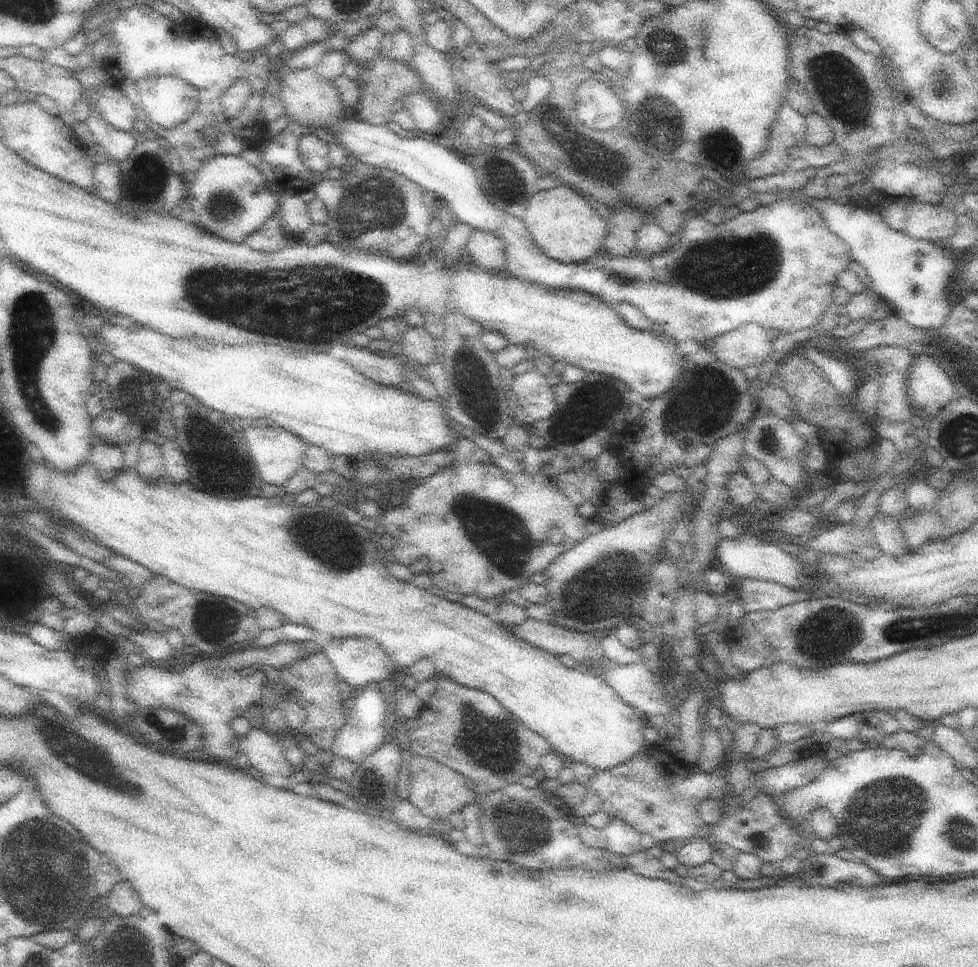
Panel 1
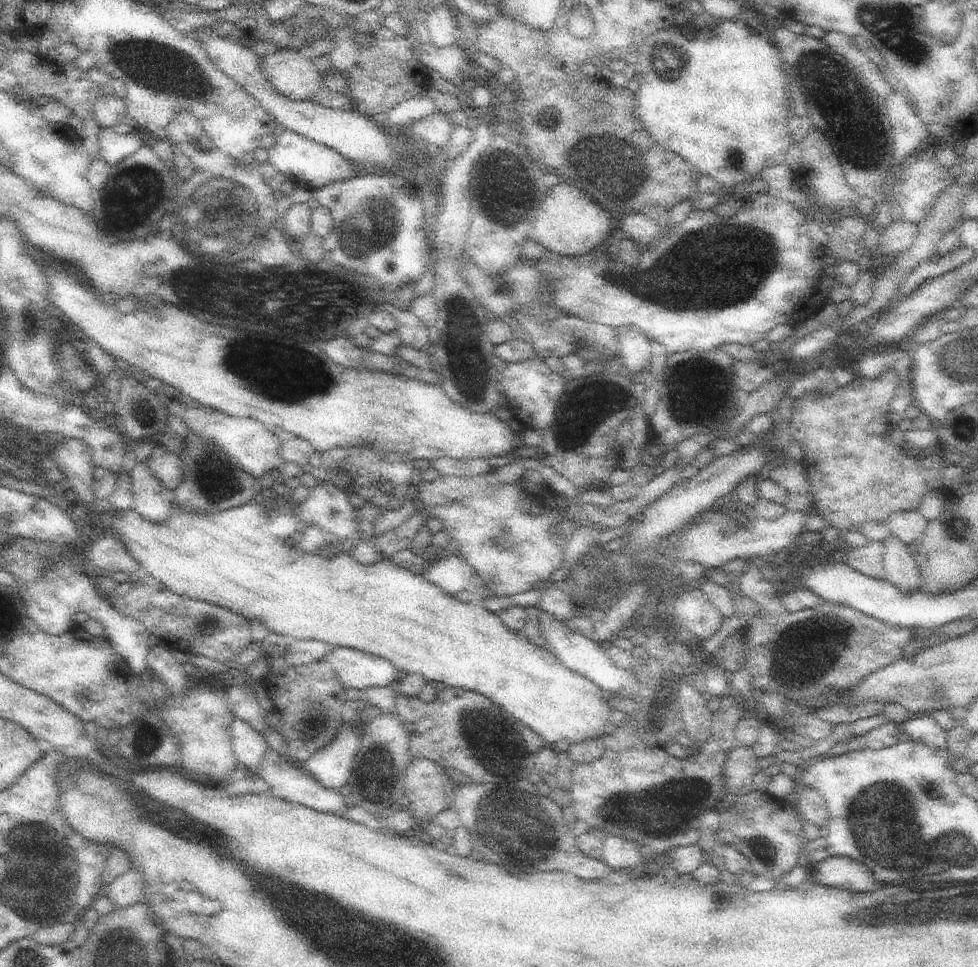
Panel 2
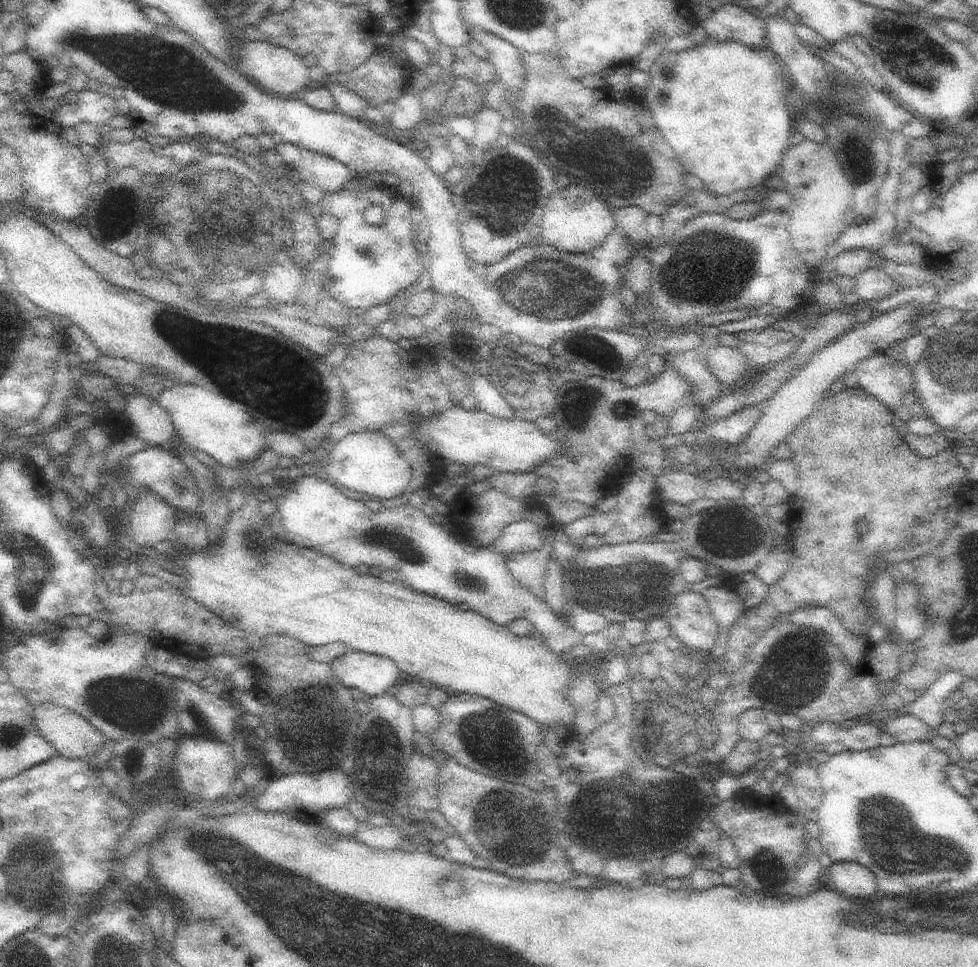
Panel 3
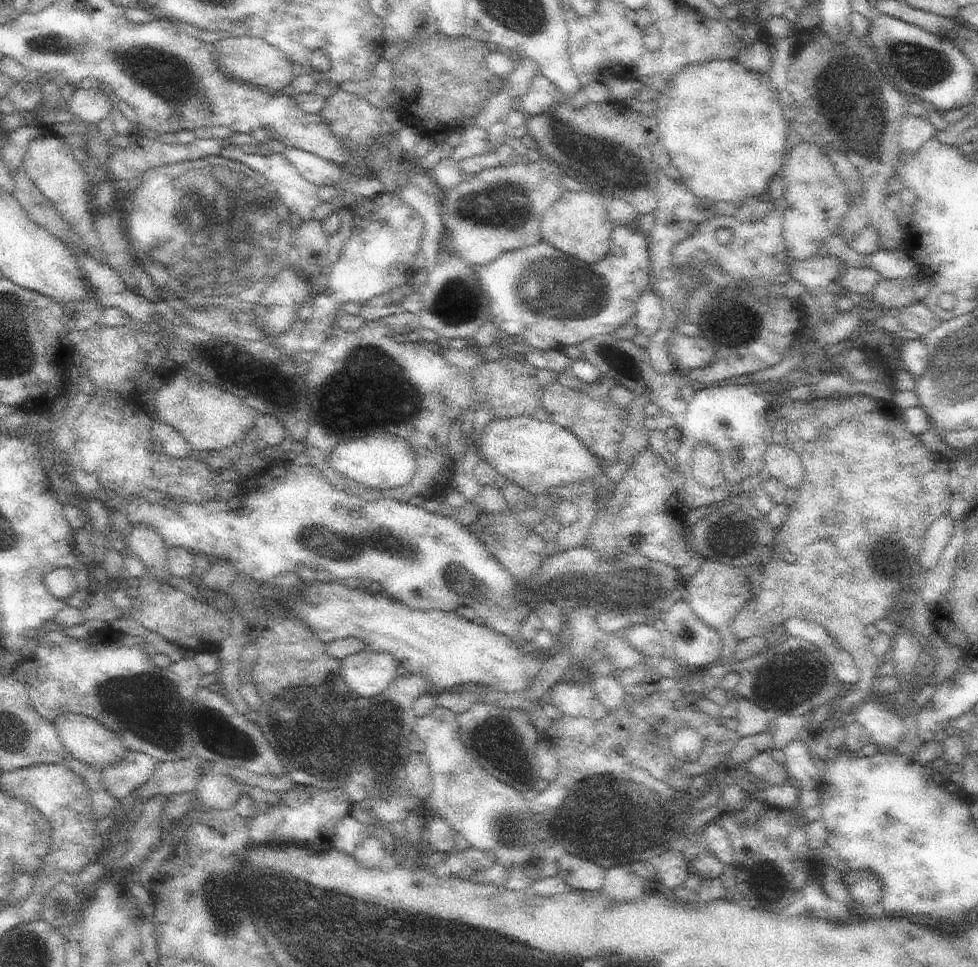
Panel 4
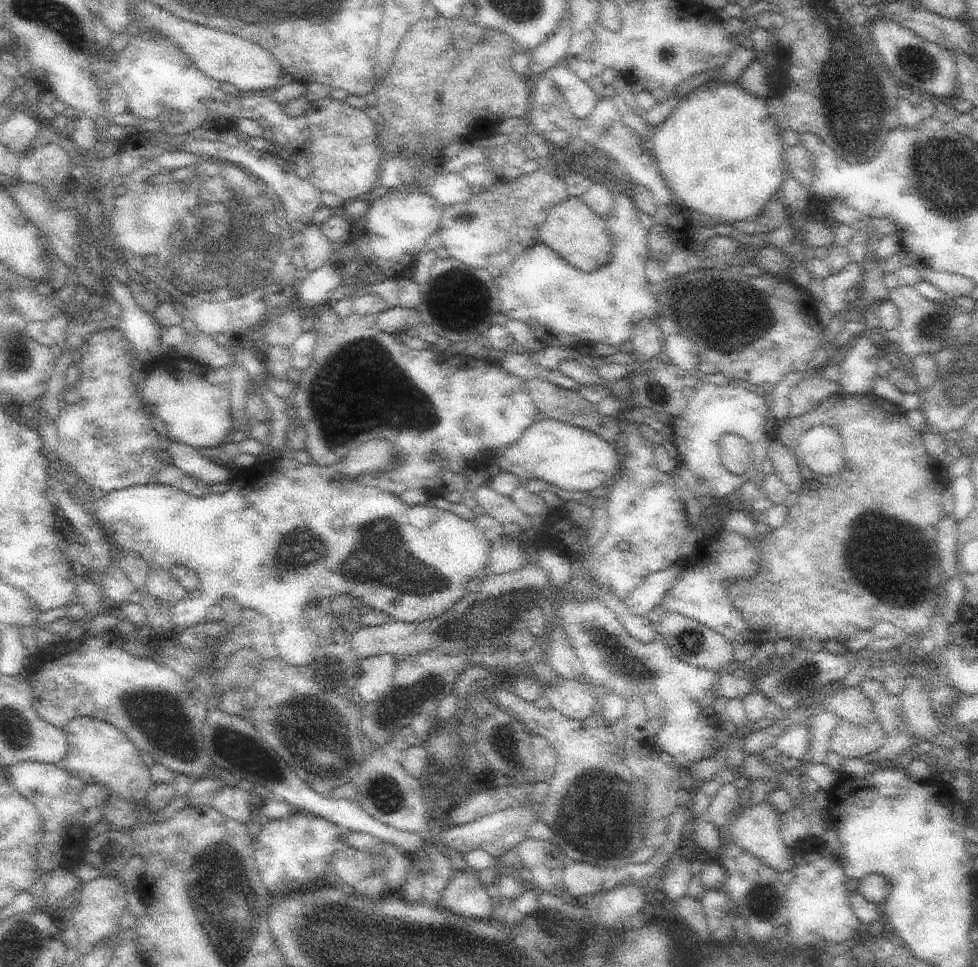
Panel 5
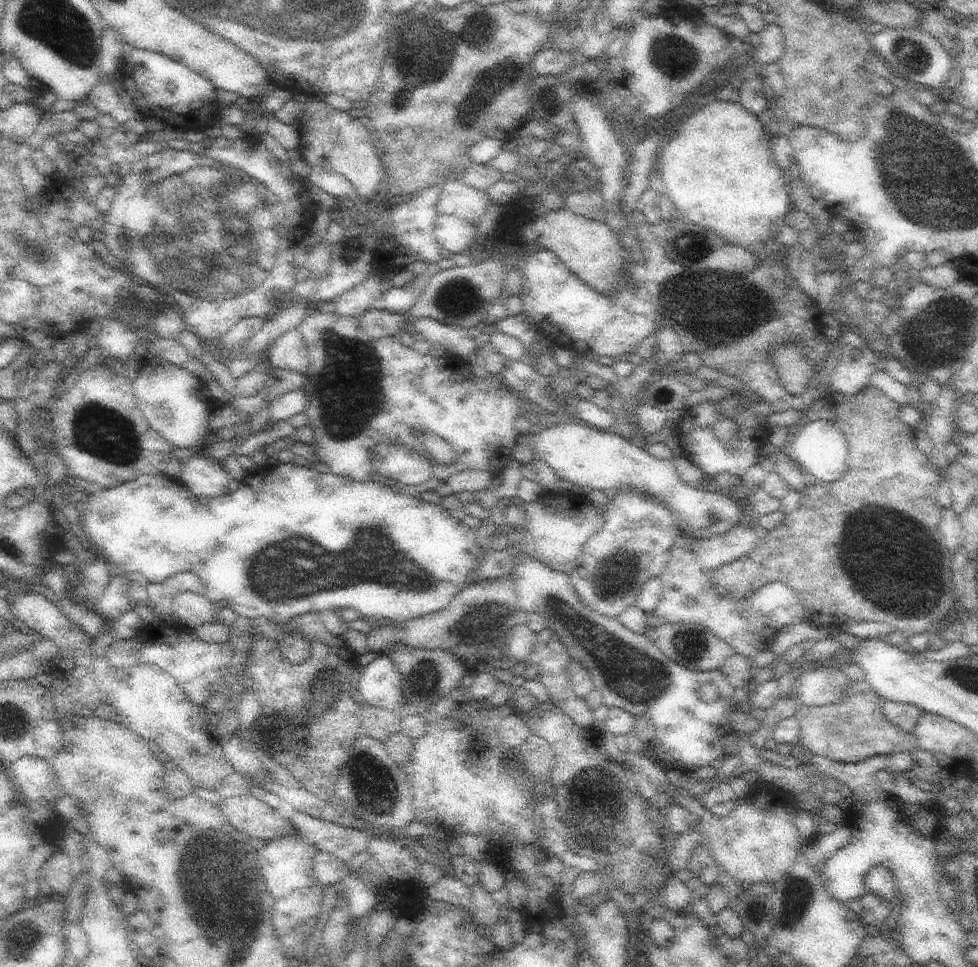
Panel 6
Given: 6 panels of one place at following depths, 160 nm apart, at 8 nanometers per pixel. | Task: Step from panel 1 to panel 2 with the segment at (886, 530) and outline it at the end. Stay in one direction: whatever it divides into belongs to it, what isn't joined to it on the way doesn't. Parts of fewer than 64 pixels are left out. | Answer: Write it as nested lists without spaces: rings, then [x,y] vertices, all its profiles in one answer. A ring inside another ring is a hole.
[[[890,532],[884,543],[883,565],[885,578],[904,592],[913,592],[920,584],[920,572],[913,552],[898,535]]]

